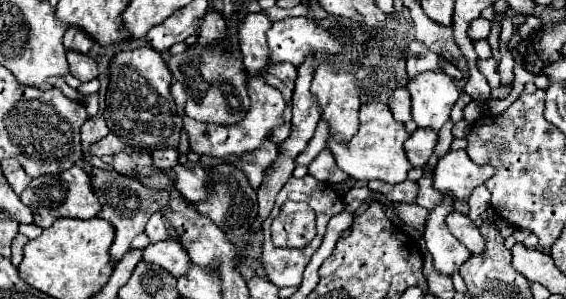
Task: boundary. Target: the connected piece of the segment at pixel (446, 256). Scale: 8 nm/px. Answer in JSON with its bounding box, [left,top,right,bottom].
[424,194,470,276]

